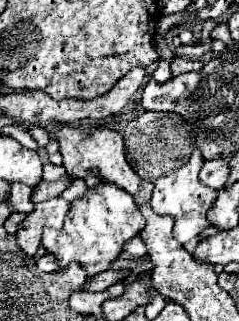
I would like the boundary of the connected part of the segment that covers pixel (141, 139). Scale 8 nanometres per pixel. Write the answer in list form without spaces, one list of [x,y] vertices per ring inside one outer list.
[[[145,111],[127,123],[125,133],[125,157],[141,179],[155,185],[150,204],[155,213],[171,215],[175,219],[173,237],[183,245],[209,227],[205,217],[211,203],[217,199],[217,191],[203,185],[199,169],[203,167],[203,155],[195,143],[195,135],[187,129],[187,123],[177,113],[153,113]]]

